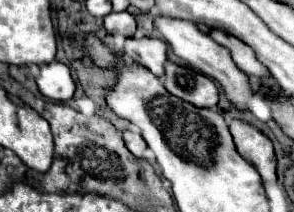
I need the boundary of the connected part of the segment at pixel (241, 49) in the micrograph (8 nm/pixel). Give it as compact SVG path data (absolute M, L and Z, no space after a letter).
M211 29L209 35L211 35L213 41L217 41L219 45L223 45L223 47L227 47L231 51L231 57L233 57L235 65L243 73L247 73L249 77L251 75L259 75L259 77L269 77L271 75L268 69L261 67L261 63L255 59L255 52L251 47L245 43L241 43L233 35L225 35L225 31L217 31L217 29Z

